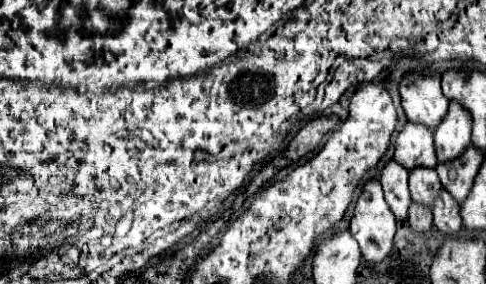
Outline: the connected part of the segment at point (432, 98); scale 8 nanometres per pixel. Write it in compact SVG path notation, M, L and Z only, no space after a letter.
M406 75L400 83L402 107L410 123L422 123L436 131L438 123L448 111L446 97L440 89L438 75Z

